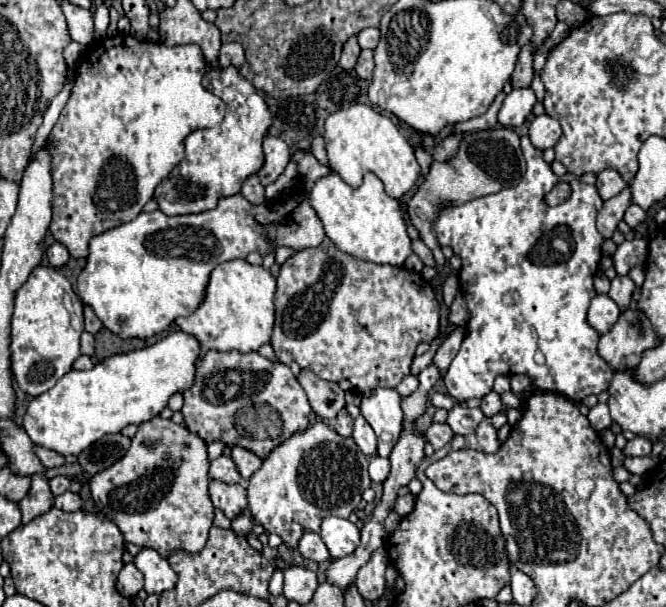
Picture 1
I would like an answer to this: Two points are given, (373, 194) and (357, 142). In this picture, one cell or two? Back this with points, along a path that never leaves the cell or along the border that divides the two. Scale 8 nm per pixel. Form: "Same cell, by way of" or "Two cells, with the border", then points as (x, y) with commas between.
Two cells, with the border (332, 172), (337, 173), (353, 189), (359, 188), (362, 185), (364, 176), (367, 173), (374, 173), (383, 182), (387, 195), (400, 200)

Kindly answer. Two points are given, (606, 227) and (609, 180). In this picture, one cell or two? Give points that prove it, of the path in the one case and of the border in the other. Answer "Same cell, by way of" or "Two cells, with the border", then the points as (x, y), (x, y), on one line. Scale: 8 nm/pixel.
Two cells, with the border (603, 201), (619, 195), (628, 186)

